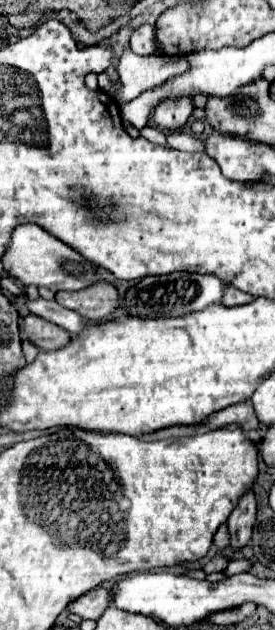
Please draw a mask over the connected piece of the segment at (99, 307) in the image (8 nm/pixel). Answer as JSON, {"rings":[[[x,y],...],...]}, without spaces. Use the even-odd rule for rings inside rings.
{"rings":[[[99,280],[77,292],[57,292],[55,300],[69,310],[79,312],[87,320],[99,320],[111,314],[117,306],[117,290],[113,284]]]}

